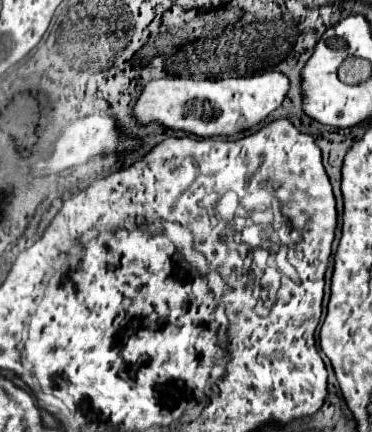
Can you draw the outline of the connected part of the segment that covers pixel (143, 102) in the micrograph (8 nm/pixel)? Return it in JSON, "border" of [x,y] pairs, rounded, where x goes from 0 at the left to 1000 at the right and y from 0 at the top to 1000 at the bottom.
{"border":[[[718,164],[675,178],[524,188],[497,178],[444,178],[401,188],[363,234],[352,266],[390,294],[427,285],[449,299],[519,308],[530,317],[637,317],[637,308],[696,294],[696,285],[739,257],[777,206],[772,174]]]}

